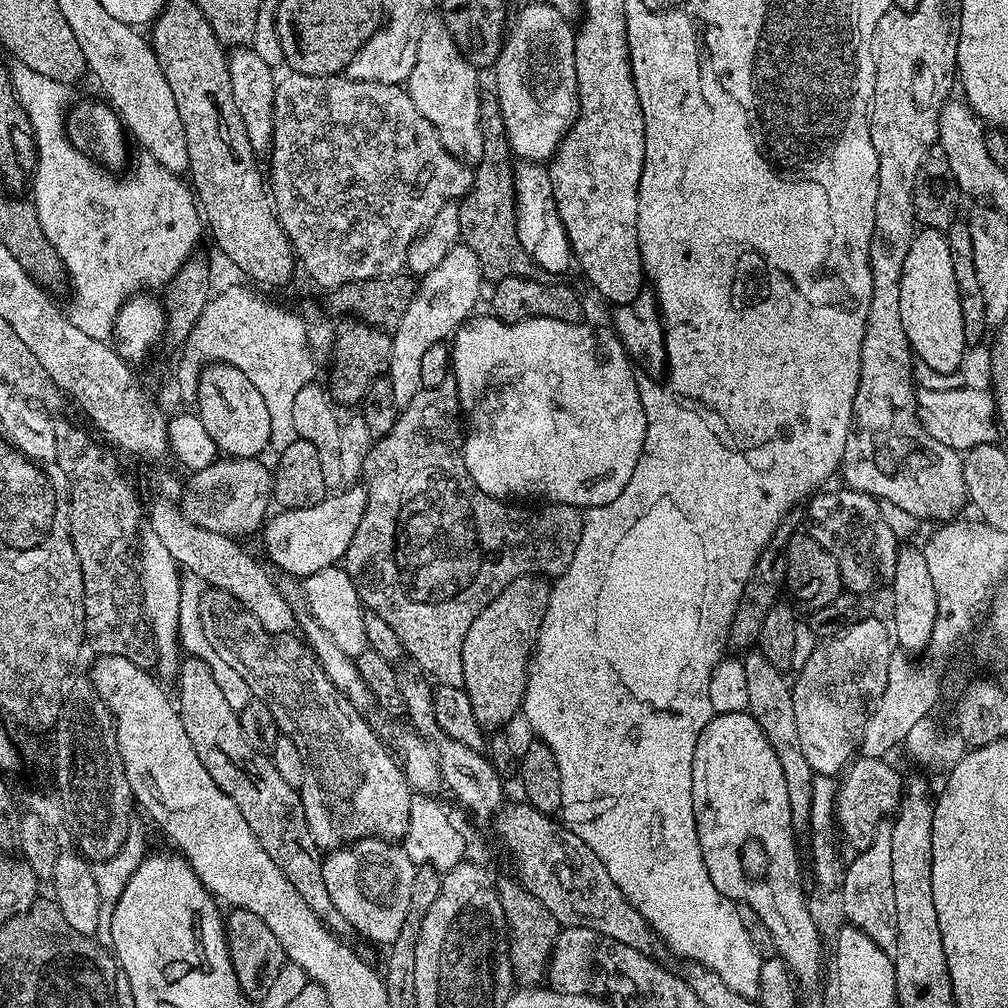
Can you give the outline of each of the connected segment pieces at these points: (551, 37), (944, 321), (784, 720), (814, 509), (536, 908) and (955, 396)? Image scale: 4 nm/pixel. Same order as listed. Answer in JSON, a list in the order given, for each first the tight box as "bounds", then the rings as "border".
[{"bounds":[494,2,580,162],"border":[[[551,2],[528,4],[516,16],[516,25],[507,29],[504,43],[494,65],[496,85],[494,91],[508,135],[508,145],[520,160],[537,162],[551,161],[556,147],[564,141],[565,134],[574,126],[580,116],[580,95],[578,78],[574,70],[574,46],[576,32],[573,25]]]},{"bounds":[900,228,966,372],"border":[[[924,228],[917,231],[912,239],[910,254],[906,254],[906,262],[902,266],[902,282],[900,283],[900,305],[902,306],[902,330],[908,332],[908,341],[914,350],[917,361],[932,364],[936,372],[952,372],[956,364],[964,360],[966,341],[963,332],[962,302],[957,300],[954,278],[954,265],[948,252],[947,235],[938,228]]]},{"bounds":[743,651,814,829],"border":[[[749,651],[743,657],[743,661],[746,670],[746,687],[750,698],[746,711],[754,718],[754,722],[758,722],[758,726],[762,726],[762,734],[766,734],[770,746],[774,746],[774,754],[778,754],[782,774],[786,777],[786,791],[790,794],[790,818],[793,829],[807,829],[810,818],[810,790],[812,789],[814,773],[810,762],[806,762],[806,754],[802,754],[802,745],[798,738],[798,725],[794,719],[794,698],[792,697],[792,685],[789,677],[784,677],[785,673],[781,669],[775,668],[759,651]]]},{"bounds":[806,490,898,594],"border":[[[820,490],[815,493],[807,501],[806,504],[806,531],[809,536],[813,536],[817,542],[821,544],[824,549],[829,552],[834,558],[834,562],[838,562],[838,570],[842,574],[842,582],[844,583],[844,588],[847,591],[854,592],[857,594],[869,594],[875,588],[887,589],[891,585],[892,579],[894,578],[894,566],[896,565],[896,554],[898,551],[898,539],[896,538],[894,532],[886,526],[885,519],[882,518],[881,511],[879,510],[879,500],[874,496],[868,496],[864,492],[853,492],[851,490],[843,490],[844,492],[824,492],[828,490]]]},{"bounds":[496,879,562,986],"border":[[[517,879],[496,880],[498,902],[502,902],[502,914],[508,923],[508,953],[512,963],[512,974],[515,983],[520,986],[536,986],[545,979],[548,960],[552,956],[552,947],[562,925],[526,890]]]},{"bounds":[916,388,998,454],"border":[[[928,388],[917,391],[916,415],[922,426],[942,446],[950,446],[961,454],[979,444],[995,444],[998,440],[996,404],[991,391],[980,388]]]}]

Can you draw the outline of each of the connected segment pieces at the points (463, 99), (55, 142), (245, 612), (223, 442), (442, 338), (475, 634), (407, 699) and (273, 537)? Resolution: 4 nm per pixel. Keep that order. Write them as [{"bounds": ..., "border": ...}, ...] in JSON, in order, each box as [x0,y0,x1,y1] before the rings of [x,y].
[{"bounds":[406,15,482,166],"border":[[[429,15],[426,26],[422,26],[422,38],[418,38],[418,58],[414,62],[414,70],[410,70],[408,75],[406,91],[410,94],[414,106],[418,106],[418,110],[422,110],[422,114],[432,123],[434,130],[438,130],[446,150],[456,153],[472,166],[475,166],[482,158],[482,126],[480,125],[482,85],[480,85],[480,76],[481,73],[462,51],[452,29],[445,24],[443,16]]]},{"bounds":[10,63,202,341],"border":[[[13,63],[10,71],[23,115],[32,122],[40,120],[40,132],[38,128],[34,136],[40,189],[36,192],[34,203],[40,215],[42,230],[52,243],[56,256],[62,258],[70,284],[72,280],[72,301],[66,307],[66,315],[70,322],[74,322],[74,326],[78,326],[78,330],[90,334],[91,338],[107,341],[112,335],[118,310],[131,296],[143,293],[151,280],[154,287],[163,289],[193,258],[197,251],[196,243],[200,240],[200,228],[202,232],[201,209],[193,189],[153,156],[141,155],[136,169],[125,180],[119,180],[116,177],[119,175],[113,174],[73,144],[66,127],[66,117],[73,103],[68,93],[71,92],[69,85],[54,78],[46,78],[25,64]]]},{"bounds":[200,587,414,848],"border":[[[209,587],[200,597],[200,621],[207,647],[209,644],[216,651],[215,659],[226,662],[226,666],[234,666],[234,670],[242,674],[253,697],[270,708],[279,731],[298,746],[304,759],[304,777],[298,791],[306,814],[306,826],[310,826],[317,848],[343,848],[351,841],[369,838],[399,841],[408,829],[414,805],[414,793],[404,779],[404,771],[386,744],[384,749],[375,730],[364,724],[365,717],[340,695],[330,678],[326,678],[307,643],[300,638],[295,640],[292,634],[268,632],[240,600],[221,588]]]},{"bounds":[194,362,271,460],"border":[[[208,362],[201,367],[198,379],[195,381],[197,398],[194,403],[195,411],[198,413],[202,426],[206,426],[206,434],[214,438],[217,449],[225,457],[237,456],[243,460],[259,457],[260,451],[267,449],[271,442],[270,412],[266,410],[266,401],[258,392],[257,388],[246,378],[241,370],[232,365]]]},{"bounds":[386,242,480,409],"border":[[[457,242],[425,276],[419,277],[416,293],[402,314],[402,322],[391,333],[392,357],[386,373],[390,386],[394,386],[394,402],[397,409],[404,409],[422,388],[420,364],[426,349],[434,342],[445,342],[456,329],[477,311],[476,303],[480,300],[480,263],[474,254],[462,242]]]},{"bounds":[462,576,552,730],"border":[[[542,576],[514,578],[494,602],[470,622],[462,642],[464,693],[474,706],[474,718],[485,730],[500,730],[521,711],[528,681],[528,665],[552,589]]]},{"bounds":[396,662,505,821],"border":[[[411,662],[405,664],[404,669],[401,667],[397,671],[396,677],[398,678],[398,690],[402,690],[404,716],[407,723],[436,751],[436,761],[440,766],[440,775],[446,788],[448,784],[449,790],[478,819],[491,821],[505,803],[504,788],[500,785],[502,783],[500,773],[497,772],[487,755],[468,746],[462,746],[462,742],[454,742],[454,738],[450,738],[440,729],[438,718],[434,718],[434,706],[432,705],[434,688],[429,677],[421,672],[418,665]]]},{"bounds":[262,486,367,578],"border":[[[348,486],[339,494],[325,496],[318,506],[277,511],[277,516],[273,515],[262,528],[264,548],[269,558],[297,578],[314,574],[314,570],[326,570],[339,565],[366,511],[366,500],[367,488]]]}]

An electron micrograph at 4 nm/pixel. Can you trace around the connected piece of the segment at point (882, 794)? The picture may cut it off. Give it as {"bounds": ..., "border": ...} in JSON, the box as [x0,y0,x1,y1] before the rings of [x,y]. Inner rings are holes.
{"bounds":[836,757,906,850],"border":[[[863,757],[849,763],[836,789],[836,827],[839,835],[852,850],[870,846],[872,835],[887,814],[899,808],[906,780],[888,765],[887,759]],[[857,763],[857,764],[856,764]],[[844,779],[844,780],[843,780]]]}

